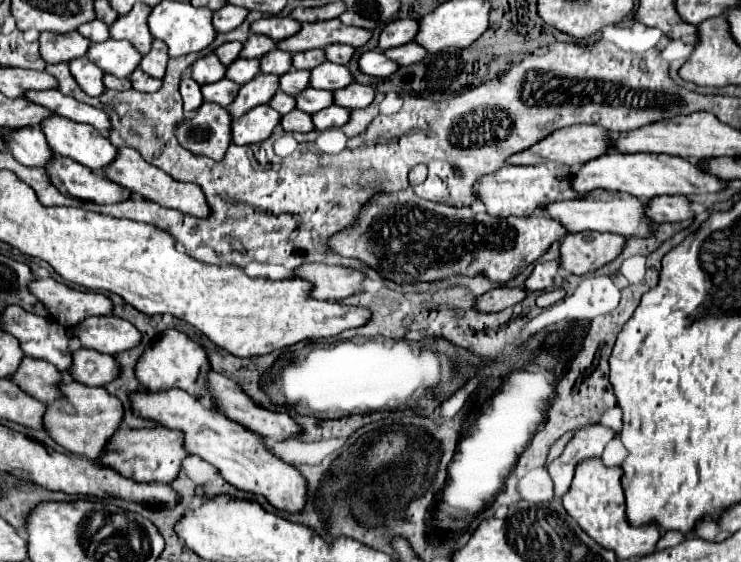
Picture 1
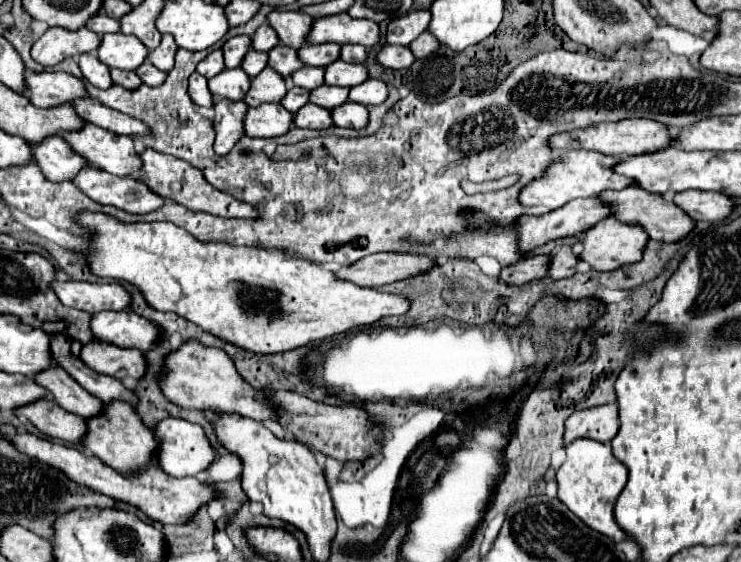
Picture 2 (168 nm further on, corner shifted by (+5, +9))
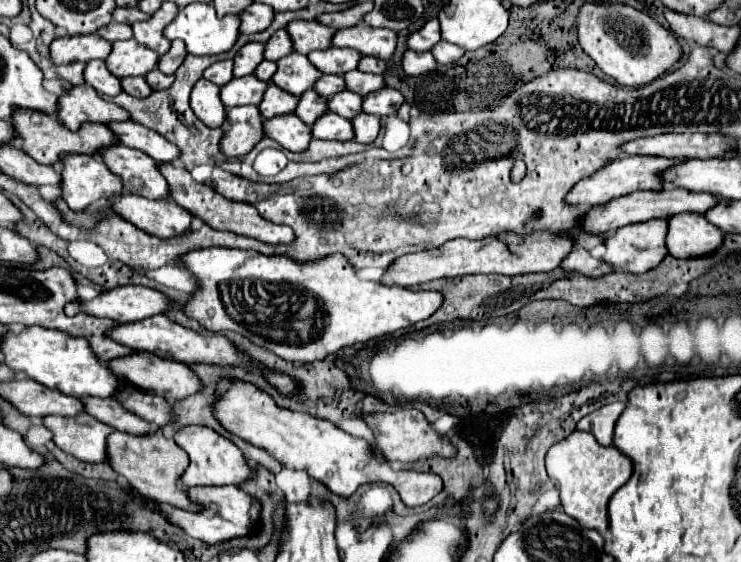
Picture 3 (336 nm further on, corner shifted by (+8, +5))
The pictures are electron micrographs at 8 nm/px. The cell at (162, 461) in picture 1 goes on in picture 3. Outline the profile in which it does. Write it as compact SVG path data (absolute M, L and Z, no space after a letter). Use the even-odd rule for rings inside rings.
M184 426L176 432L174 442L188 454L190 464L182 474L182 484L190 486L224 486L224 484L240 484L254 476L254 470L248 468L242 452L224 436L206 426Z

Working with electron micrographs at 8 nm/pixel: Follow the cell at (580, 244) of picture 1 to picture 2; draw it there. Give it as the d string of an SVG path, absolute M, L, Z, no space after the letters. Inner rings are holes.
M609 218L597 224L597 228L593 228L591 232L583 234L581 238L583 252L579 254L579 258L589 262L595 270L617 270L625 264L639 262L643 258L647 242L649 242L649 234L639 224L627 224L617 218Z

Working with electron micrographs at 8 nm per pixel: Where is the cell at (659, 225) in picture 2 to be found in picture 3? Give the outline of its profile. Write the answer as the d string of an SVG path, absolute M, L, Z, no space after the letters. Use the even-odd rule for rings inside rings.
M682 212L678 216L666 218L668 234L666 248L674 258L692 258L710 254L722 244L724 234L720 228L710 224L698 212Z

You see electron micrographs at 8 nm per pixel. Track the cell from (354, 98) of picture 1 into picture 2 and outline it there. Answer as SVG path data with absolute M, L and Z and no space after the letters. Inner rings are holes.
M375 78L365 80L365 84L359 84L357 88L351 88L351 92L349 92L351 102L365 104L365 106L383 104L387 100L387 96L389 96L387 84L383 80L375 80Z

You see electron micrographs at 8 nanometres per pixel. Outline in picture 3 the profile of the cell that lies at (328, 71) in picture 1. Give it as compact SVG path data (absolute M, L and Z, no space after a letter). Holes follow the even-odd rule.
M360 70L346 72L346 74L342 74L342 78L346 80L346 88L356 92L356 94L360 94L360 96L366 96L368 92L380 90L384 86L382 76L378 76L378 74L364 74Z

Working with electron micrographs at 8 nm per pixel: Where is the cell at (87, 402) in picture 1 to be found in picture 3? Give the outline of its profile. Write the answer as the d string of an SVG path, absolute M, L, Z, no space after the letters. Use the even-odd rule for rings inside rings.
M114 430L106 438L106 454L112 470L122 478L126 478L128 484L148 500L172 504L184 510L196 510L196 506L188 500L182 484L178 482L180 474L188 466L188 456L184 450L176 446L174 440L164 438L160 430L152 432L150 436L126 436L126 432Z

